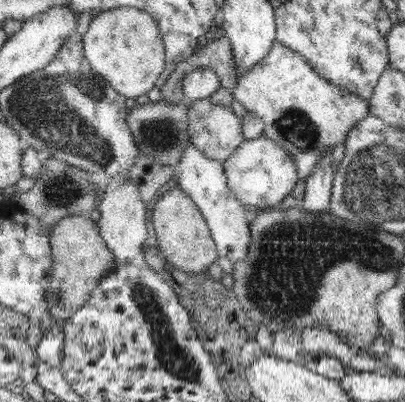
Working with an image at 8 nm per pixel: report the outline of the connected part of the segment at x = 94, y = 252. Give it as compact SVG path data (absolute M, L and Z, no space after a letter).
M74 215L59 220L51 228L49 237L54 264L51 285L47 290L48 310L54 319L64 323L87 305L94 289L118 267L118 263L103 239L99 223L91 220L88 215Z

